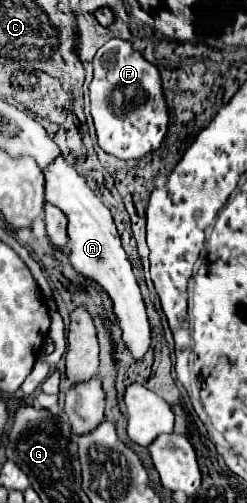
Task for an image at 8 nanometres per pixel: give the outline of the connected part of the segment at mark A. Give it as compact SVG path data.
M63 157L55 159L47 169L43 169L43 173L47 181L45 183L47 203L59 207L69 219L69 227L67 227L69 241L71 241L69 259L71 259L73 269L79 275L95 281L99 287L105 289L105 293L109 295L113 303L113 313L117 317L117 325L121 327L123 343L129 355L141 361L151 345L151 327L149 327L149 319L145 313L145 303L143 303L139 285L133 275L131 261L127 259L121 247L119 233L111 217L111 211L95 197L95 193L87 187L85 179Z

